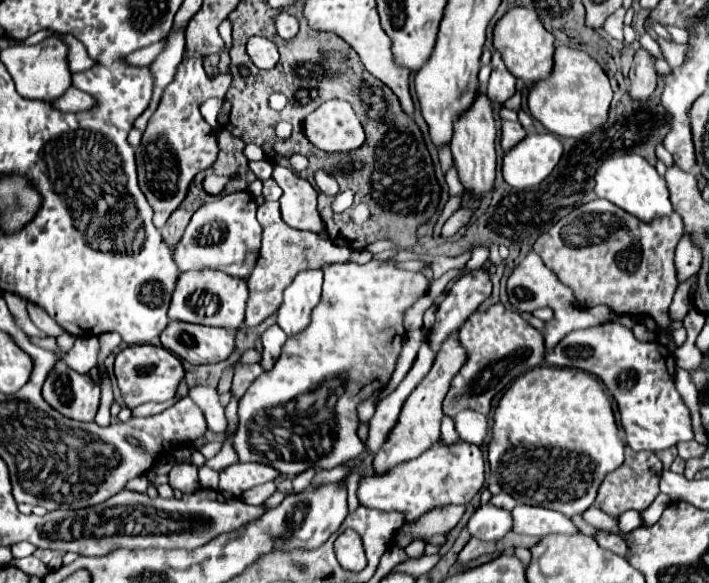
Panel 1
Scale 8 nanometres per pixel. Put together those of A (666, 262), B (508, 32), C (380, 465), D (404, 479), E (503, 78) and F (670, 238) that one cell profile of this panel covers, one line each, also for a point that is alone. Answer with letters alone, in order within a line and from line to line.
A F
B
C
D
E

